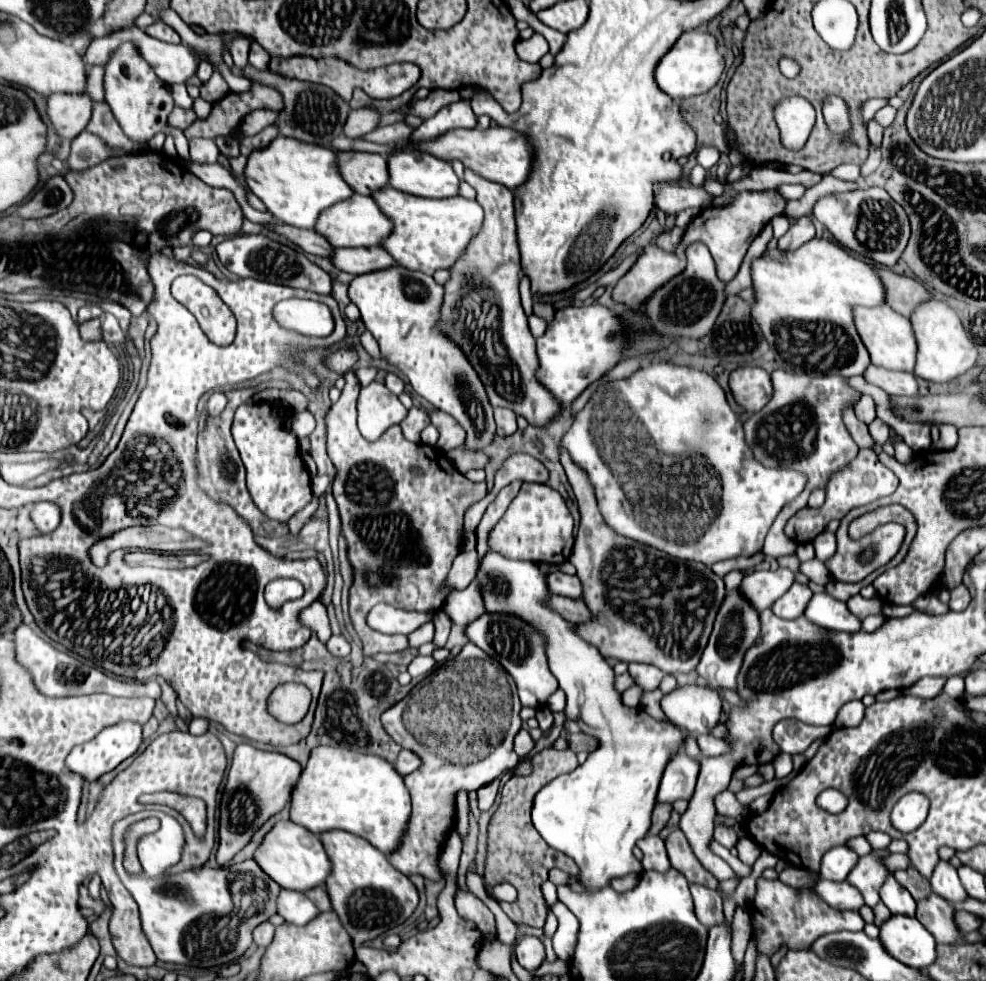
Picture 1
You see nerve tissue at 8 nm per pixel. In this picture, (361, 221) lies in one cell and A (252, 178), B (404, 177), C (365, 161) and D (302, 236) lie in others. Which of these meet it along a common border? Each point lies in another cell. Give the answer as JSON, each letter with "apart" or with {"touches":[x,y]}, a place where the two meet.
{"A":{"touches":[330,207]},"B":"apart","C":{"touches":[362,194]},"D":{"touches":[324,236]}}

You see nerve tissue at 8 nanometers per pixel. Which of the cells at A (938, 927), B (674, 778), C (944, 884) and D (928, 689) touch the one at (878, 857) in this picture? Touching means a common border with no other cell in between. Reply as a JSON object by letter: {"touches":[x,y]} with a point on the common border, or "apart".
{"A":"apart","B":"apart","C":"apart","D":"apart"}

